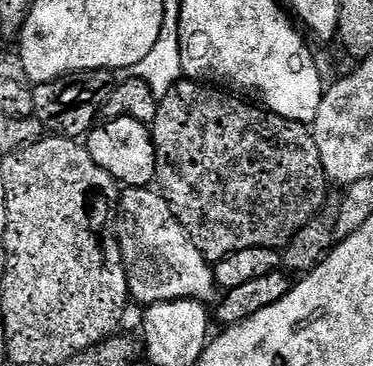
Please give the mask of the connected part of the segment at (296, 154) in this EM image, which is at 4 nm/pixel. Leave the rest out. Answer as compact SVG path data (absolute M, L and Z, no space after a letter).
M183 82L162 97L159 113L155 122L150 125L151 137L155 139L155 146L161 161L157 176L161 184L163 180L162 195L166 196L173 214L179 219L181 226L185 226L194 237L195 244L208 262L218 262L224 260L226 256L232 256L235 252L249 250L250 248L282 250L290 244L292 238L305 225L311 223L324 211L325 205L328 203L326 200L329 181L321 162L321 150L317 150L314 131L306 124L299 124L289 118L281 118L276 112L268 112L258 103L250 102L251 104L246 104L245 101L238 100L238 98L243 99L230 91L220 90L215 86L204 86L199 82Z

